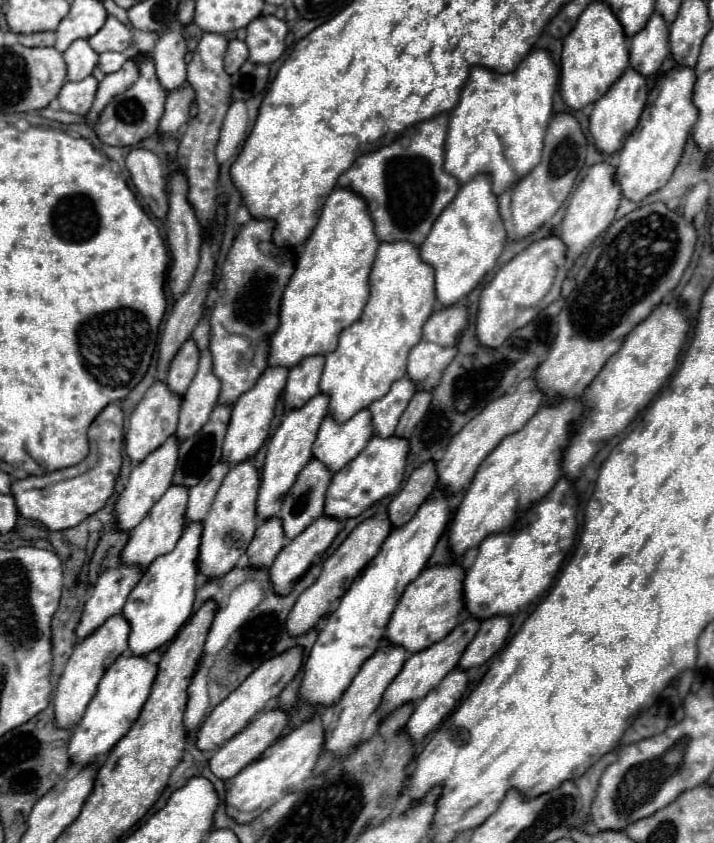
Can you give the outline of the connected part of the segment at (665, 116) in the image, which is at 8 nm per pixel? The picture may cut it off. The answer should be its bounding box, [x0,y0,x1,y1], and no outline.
[615,66,697,202]

